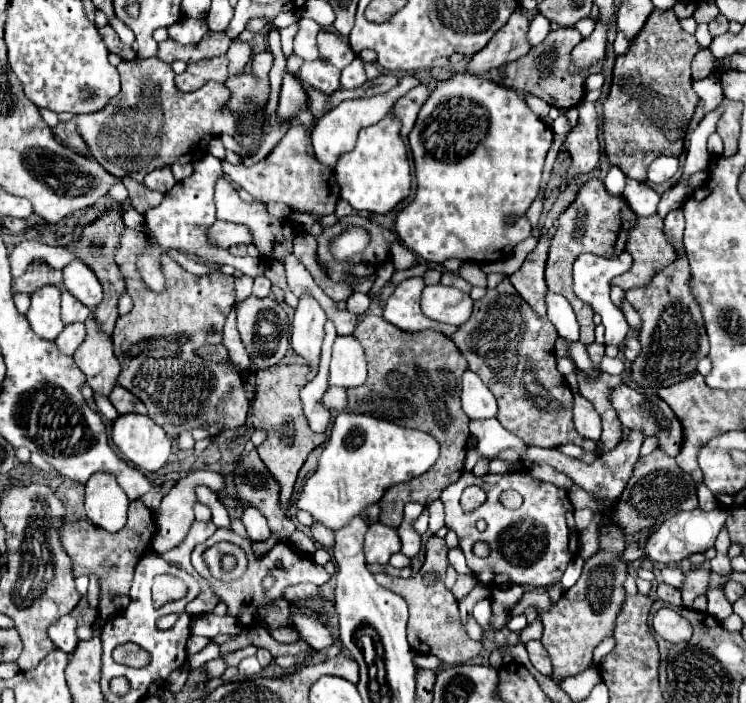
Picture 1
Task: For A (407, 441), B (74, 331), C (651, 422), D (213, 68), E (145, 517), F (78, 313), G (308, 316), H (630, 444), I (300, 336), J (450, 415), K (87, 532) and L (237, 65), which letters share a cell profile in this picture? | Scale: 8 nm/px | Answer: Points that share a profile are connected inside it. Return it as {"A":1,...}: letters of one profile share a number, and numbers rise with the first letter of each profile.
{"A":1,"B":2,"C":3,"D":4,"E":5,"F":6,"G":7,"H":8,"I":7,"J":9,"K":5,"L":10}

